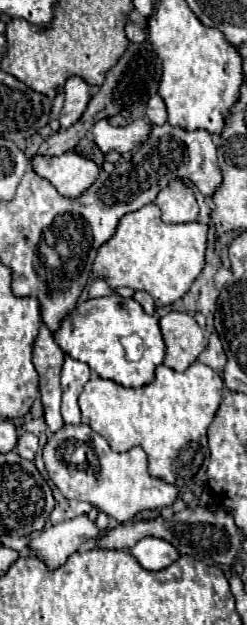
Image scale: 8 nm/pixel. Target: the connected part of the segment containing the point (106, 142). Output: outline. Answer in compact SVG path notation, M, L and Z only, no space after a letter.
M105 119L97 121L91 129L93 141L103 153L117 151L117 153L129 153L131 149L143 145L151 135L151 123L145 119L135 119L133 123L125 127L113 127Z

